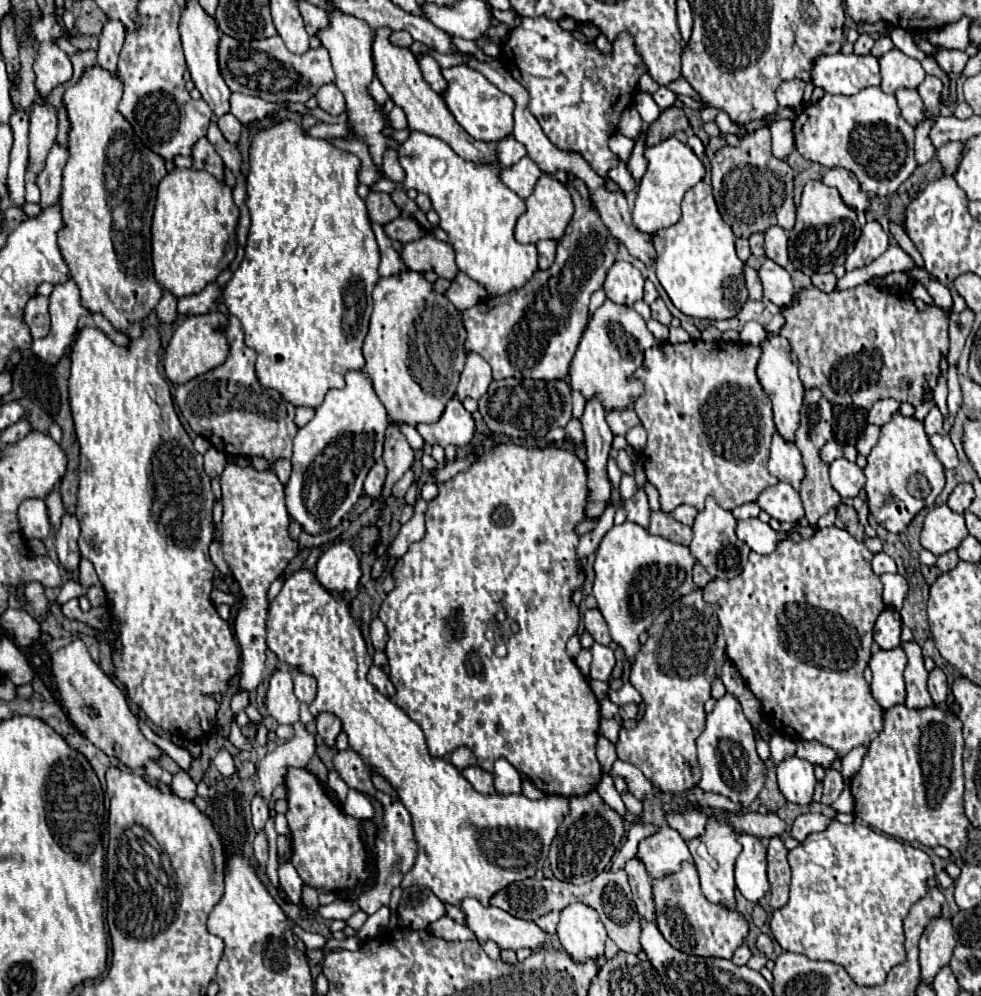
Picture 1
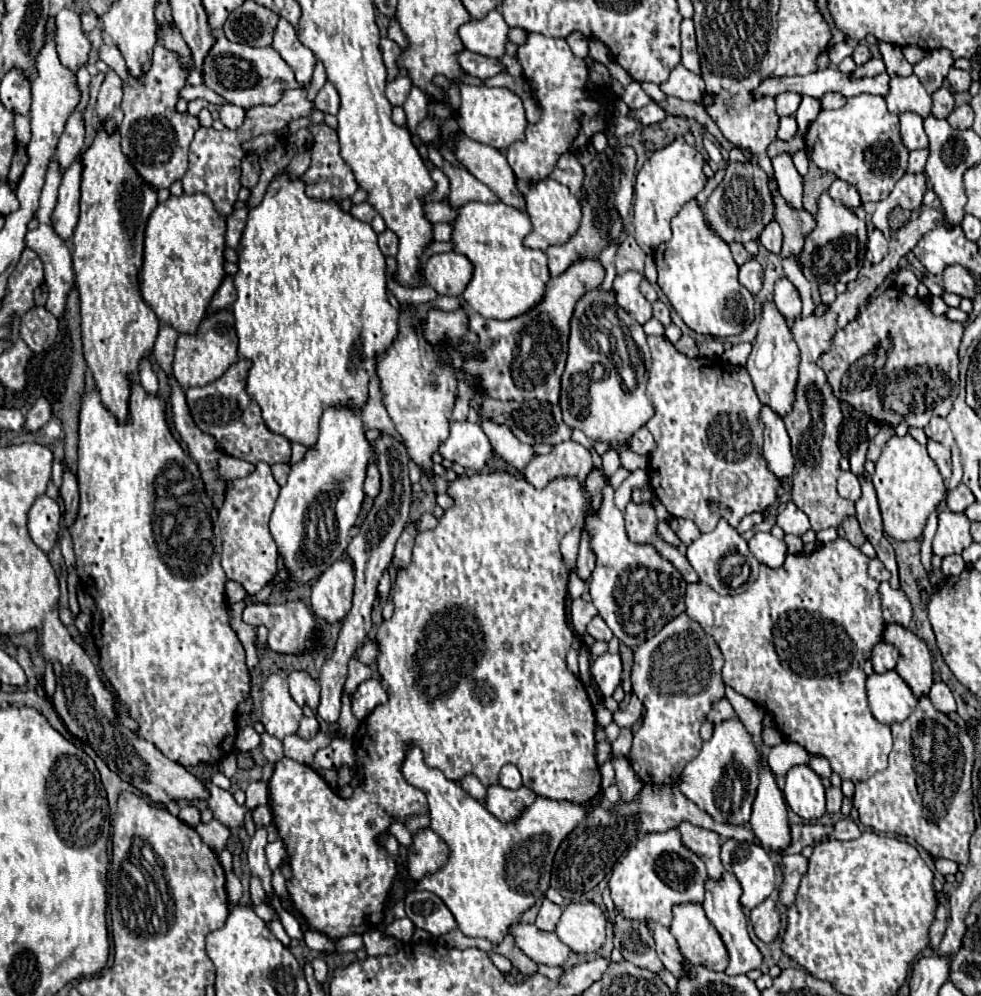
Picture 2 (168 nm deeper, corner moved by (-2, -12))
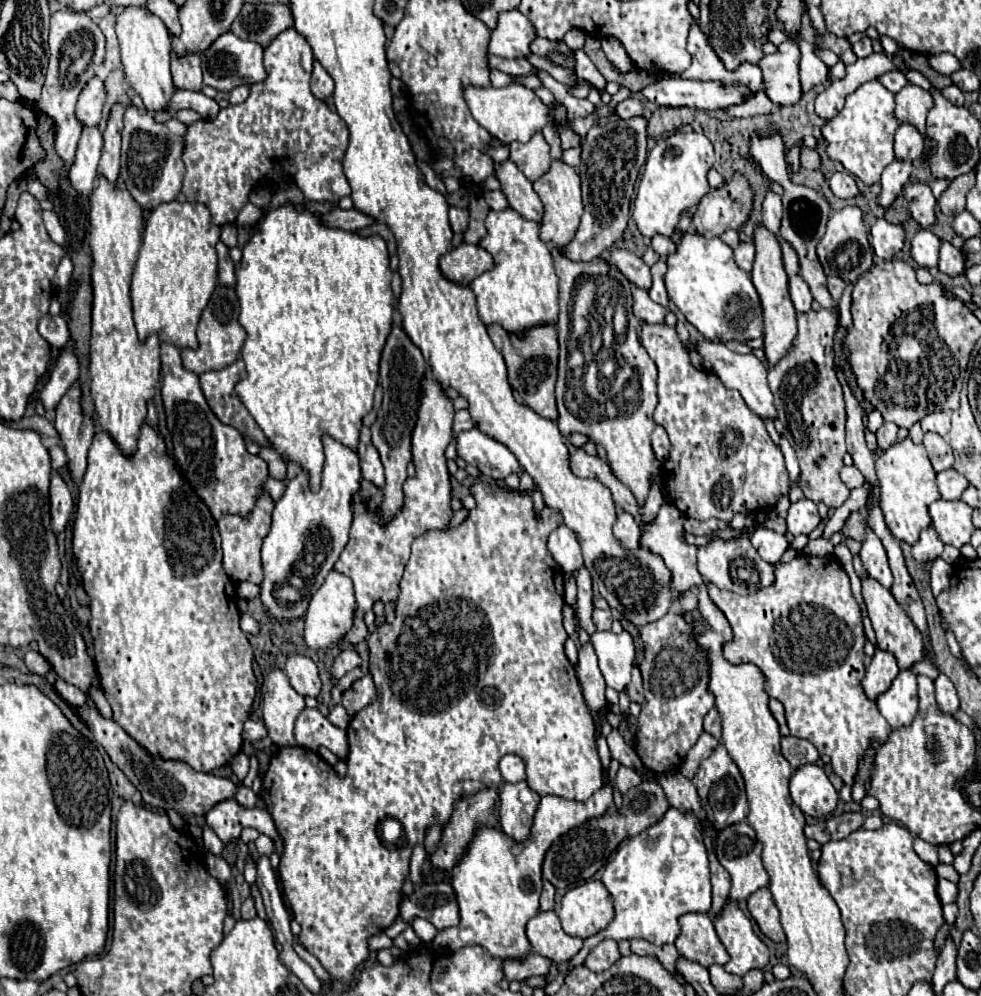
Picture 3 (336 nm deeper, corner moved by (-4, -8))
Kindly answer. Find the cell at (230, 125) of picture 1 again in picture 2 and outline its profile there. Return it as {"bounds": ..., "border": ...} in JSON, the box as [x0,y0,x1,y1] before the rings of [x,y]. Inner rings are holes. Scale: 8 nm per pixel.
{"bounds":[221,103,245,129],"border":[[[225,103],[221,107],[221,121],[229,129],[237,129],[243,123],[243,117],[245,117],[243,107],[237,107],[237,105],[231,105],[231,103]]]}

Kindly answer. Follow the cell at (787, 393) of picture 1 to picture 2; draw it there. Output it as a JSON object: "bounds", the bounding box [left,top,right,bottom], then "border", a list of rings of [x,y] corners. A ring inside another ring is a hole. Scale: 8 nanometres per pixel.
{"bounds":[745,301,799,417],"border":[[[765,301],[761,307],[757,339],[753,343],[753,351],[745,367],[749,371],[749,377],[755,385],[761,403],[769,405],[775,413],[785,417],[793,409],[793,395],[795,395],[795,381],[797,381],[797,367],[799,367],[799,347],[795,345],[787,319],[779,313],[779,309],[775,309],[773,301]]]}

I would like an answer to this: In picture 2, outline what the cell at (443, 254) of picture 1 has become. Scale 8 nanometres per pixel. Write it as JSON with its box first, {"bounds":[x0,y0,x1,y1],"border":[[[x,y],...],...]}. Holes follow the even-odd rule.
{"bounds":[423,253,473,297],"border":[[[439,253],[429,257],[423,267],[425,283],[431,285],[439,295],[461,297],[463,289],[471,281],[473,265],[461,253]]]}

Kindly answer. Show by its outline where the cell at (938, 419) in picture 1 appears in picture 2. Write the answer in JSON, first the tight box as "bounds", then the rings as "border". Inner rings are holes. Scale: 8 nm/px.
{"bounds":[925,417,949,441],"border":[[[933,417],[933,419],[929,421],[929,425],[925,427],[925,435],[927,435],[929,439],[933,439],[933,441],[943,441],[947,429],[949,429],[949,425],[947,425],[947,421],[945,421],[943,417]]]}

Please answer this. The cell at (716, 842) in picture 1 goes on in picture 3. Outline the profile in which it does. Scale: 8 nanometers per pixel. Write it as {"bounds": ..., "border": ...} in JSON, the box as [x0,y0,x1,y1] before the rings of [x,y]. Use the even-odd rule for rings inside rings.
{"bounds":[713,899,769,975],"border":[[[727,899],[723,909],[713,917],[713,925],[731,957],[723,967],[725,971],[745,975],[747,971],[763,969],[769,963],[767,945],[753,933],[753,925],[737,907],[737,901]]]}

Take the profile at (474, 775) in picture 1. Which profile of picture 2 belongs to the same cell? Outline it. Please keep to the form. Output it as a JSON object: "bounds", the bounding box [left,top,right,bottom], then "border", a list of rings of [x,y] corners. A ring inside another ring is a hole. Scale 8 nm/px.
{"bounds":[485,785,537,823],"border":[[[491,785],[487,789],[487,801],[485,807],[489,813],[493,813],[501,823],[511,823],[515,821],[533,801],[537,799],[537,795],[527,789],[527,787],[519,787],[515,791],[505,789],[501,785]]]}

